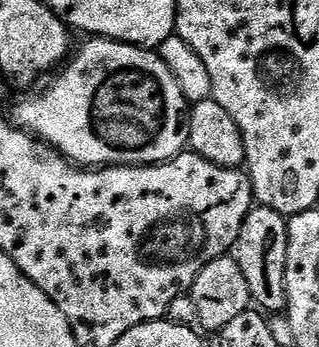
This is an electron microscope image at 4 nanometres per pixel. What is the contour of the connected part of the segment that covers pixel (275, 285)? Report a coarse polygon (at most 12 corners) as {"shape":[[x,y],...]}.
{"shape":[[251,208],[236,259],[251,301],[286,311],[287,217]]}

